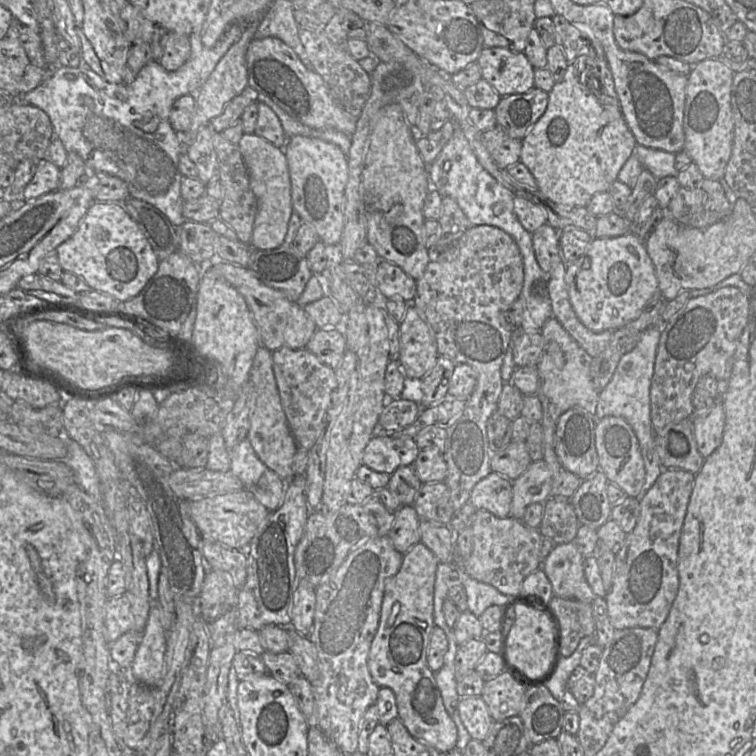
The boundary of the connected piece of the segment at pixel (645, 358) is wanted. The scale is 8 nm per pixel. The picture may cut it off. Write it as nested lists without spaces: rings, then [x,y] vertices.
[[[659,322],[658,326],[651,326],[644,330],[635,348],[621,357],[611,380],[599,393],[597,409],[594,415],[597,420],[607,416],[621,417],[633,428],[639,441],[645,465],[645,480],[641,489],[641,495],[653,486],[663,471],[655,449],[654,431],[650,416],[650,387],[657,345],[662,328],[661,324],[662,322]]]

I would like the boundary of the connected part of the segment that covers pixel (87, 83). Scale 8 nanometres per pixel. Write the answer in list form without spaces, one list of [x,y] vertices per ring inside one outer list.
[[[231,26],[213,47],[202,43],[199,32],[189,36],[191,55],[177,71],[165,70],[157,61],[148,62],[129,84],[111,84],[102,79],[87,65],[80,67],[59,67],[51,77],[44,79],[35,89],[19,96],[19,100],[43,110],[52,123],[54,134],[62,142],[67,153],[80,156],[88,171],[97,171],[123,180],[131,198],[140,199],[161,210],[176,227],[186,219],[180,188],[183,175],[179,171],[179,157],[184,152],[184,139],[175,131],[169,121],[173,103],[181,96],[196,94],[206,82],[217,63],[228,49],[237,42],[246,27]]]

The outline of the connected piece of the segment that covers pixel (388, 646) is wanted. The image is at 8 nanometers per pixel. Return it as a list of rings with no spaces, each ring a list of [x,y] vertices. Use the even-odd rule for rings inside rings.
[[[422,542],[415,544],[403,554],[399,571],[387,580],[380,611],[379,626],[372,640],[368,655],[368,669],[379,687],[387,687],[396,698],[398,717],[408,732],[417,740],[433,746],[442,753],[456,747],[458,731],[456,724],[443,704],[433,672],[427,663],[427,654],[434,623],[434,586],[439,559]]]

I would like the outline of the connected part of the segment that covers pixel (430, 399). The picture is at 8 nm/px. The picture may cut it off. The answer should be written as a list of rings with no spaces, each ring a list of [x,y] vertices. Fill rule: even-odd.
[[[439,355],[435,367],[422,379],[422,408],[439,403],[448,395],[455,366],[452,360]]]

